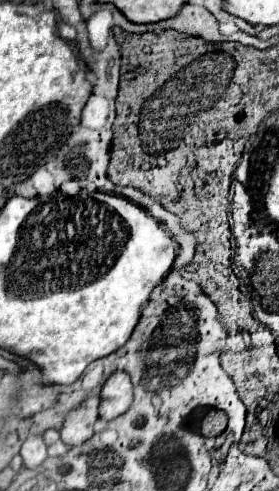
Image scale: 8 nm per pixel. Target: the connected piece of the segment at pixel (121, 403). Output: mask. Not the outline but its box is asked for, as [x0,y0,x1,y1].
[100,371,134,421]

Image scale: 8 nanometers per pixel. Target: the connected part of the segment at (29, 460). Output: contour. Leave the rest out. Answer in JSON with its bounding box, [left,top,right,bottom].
[20,437,46,469]

